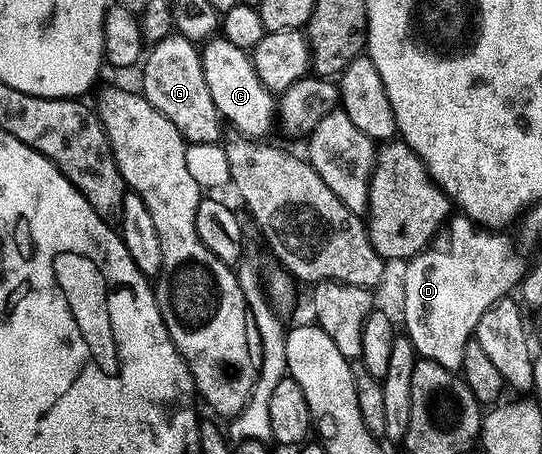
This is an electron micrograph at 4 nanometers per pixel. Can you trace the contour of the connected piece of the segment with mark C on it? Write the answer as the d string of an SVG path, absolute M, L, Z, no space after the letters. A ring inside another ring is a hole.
M221 35L206 42L201 49L205 83L209 83L209 95L217 103L217 111L228 126L233 125L238 134L252 139L263 139L277 125L277 97L261 81L255 70L252 54L241 47L233 47Z

